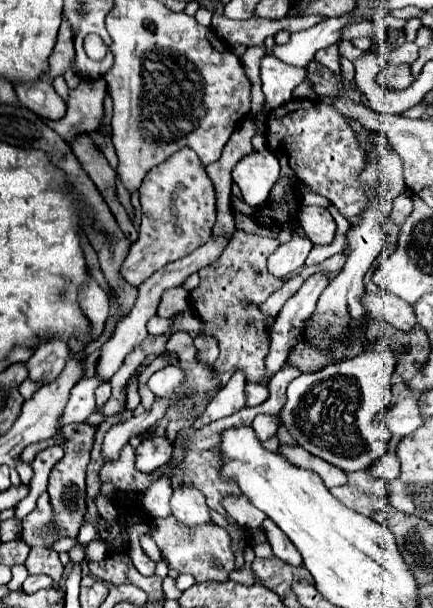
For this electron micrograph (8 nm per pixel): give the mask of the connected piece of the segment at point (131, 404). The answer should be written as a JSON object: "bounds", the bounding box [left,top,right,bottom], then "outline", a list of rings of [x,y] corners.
{"bounds":[126,373,141,410],"outline":[[[135,373],[130,379],[129,379],[129,386],[127,390],[127,402],[126,402],[126,409],[127,410],[135,410],[137,406],[141,402],[141,398],[138,392],[138,375]]]}

